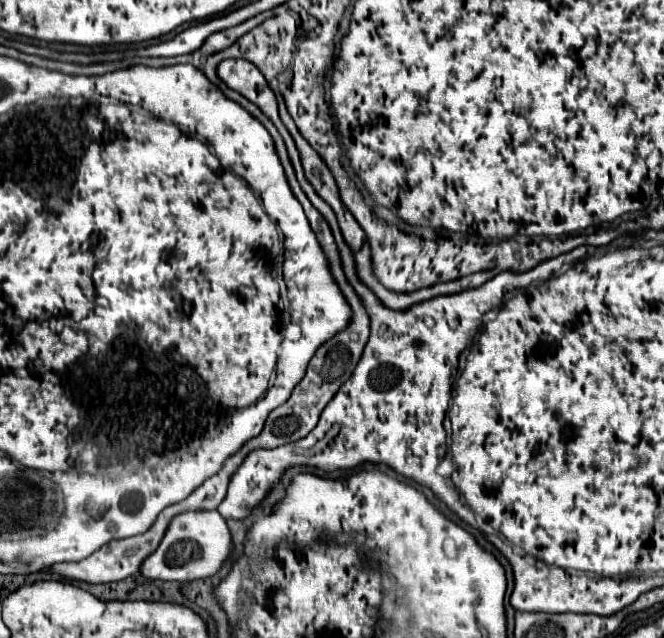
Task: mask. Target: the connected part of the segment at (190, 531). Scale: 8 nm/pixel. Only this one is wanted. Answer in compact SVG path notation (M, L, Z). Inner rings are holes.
M188 511L172 519L160 547L144 561L140 573L162 581L194 581L216 575L234 551L226 519L218 511Z

